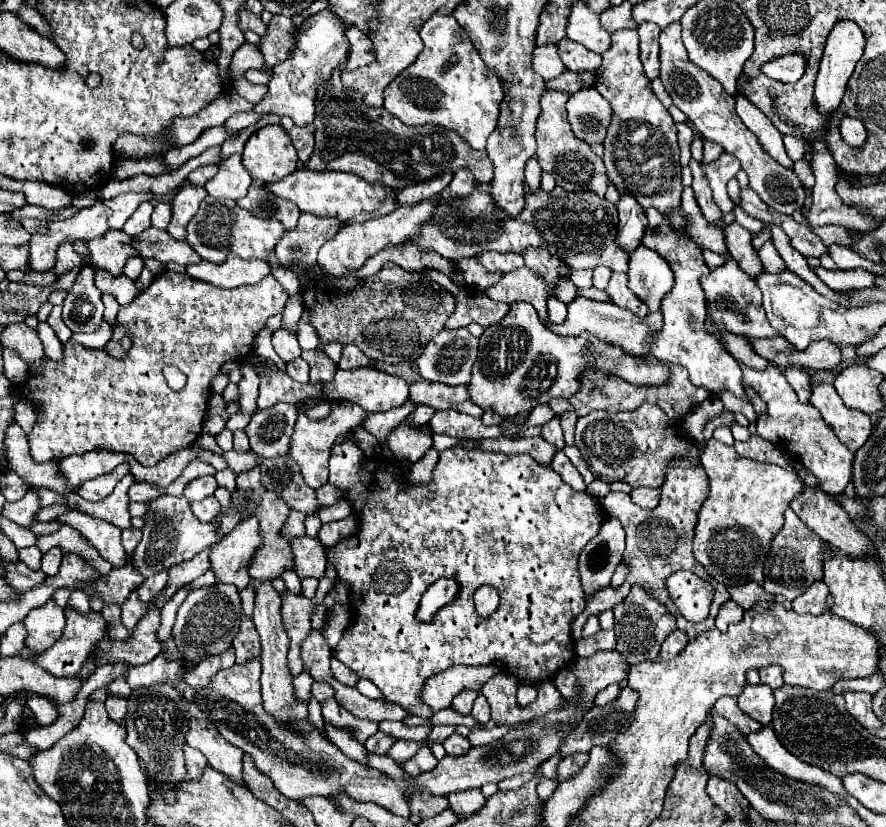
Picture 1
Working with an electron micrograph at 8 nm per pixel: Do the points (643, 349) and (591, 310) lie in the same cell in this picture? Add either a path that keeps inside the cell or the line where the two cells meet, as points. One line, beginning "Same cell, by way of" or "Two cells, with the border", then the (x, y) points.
Same cell, by way of (618, 329)

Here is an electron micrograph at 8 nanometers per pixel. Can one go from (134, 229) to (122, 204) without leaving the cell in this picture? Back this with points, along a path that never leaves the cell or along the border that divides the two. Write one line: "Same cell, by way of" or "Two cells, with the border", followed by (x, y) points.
Two cells, with the border (122, 230), (127, 219), (135, 213), (141, 203), (145, 201), (151, 202)

